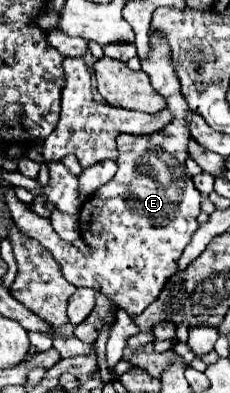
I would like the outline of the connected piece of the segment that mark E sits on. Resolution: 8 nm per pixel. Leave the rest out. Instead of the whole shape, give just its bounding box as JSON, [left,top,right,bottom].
[51,28,199,318]

